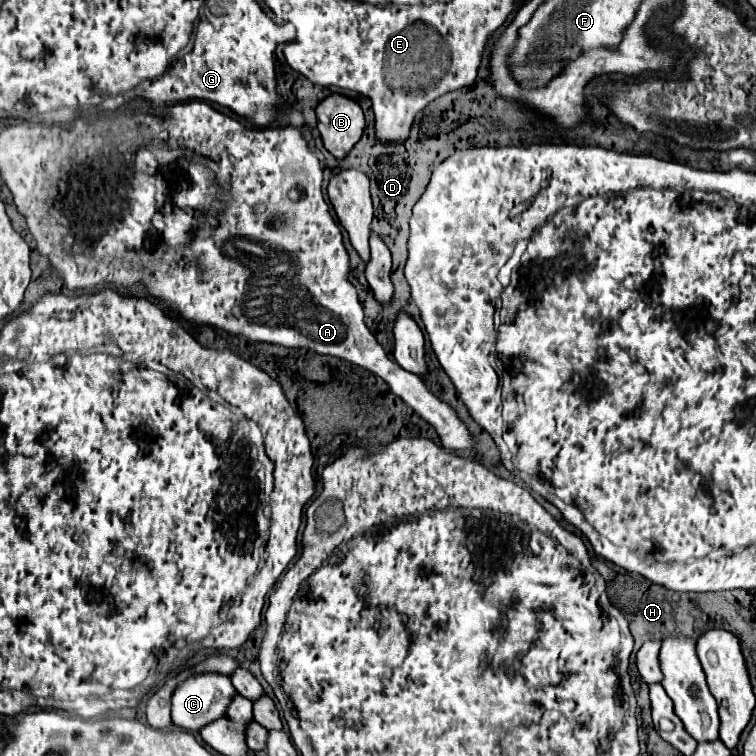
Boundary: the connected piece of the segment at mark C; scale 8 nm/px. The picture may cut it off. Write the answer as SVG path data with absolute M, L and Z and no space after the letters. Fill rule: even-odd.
M204 672L204 674L194 674L180 682L172 694L172 722L184 730L200 730L208 722L220 718L220 714L226 712L232 696L236 694L230 678L226 674L216 674L216 672Z

